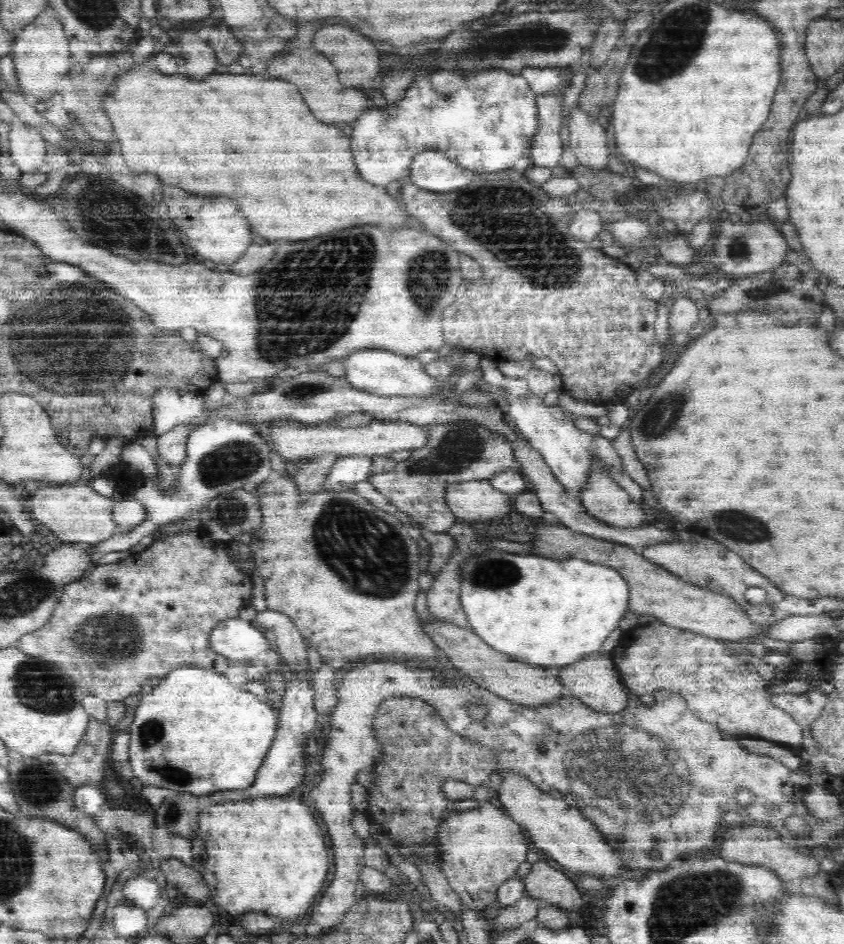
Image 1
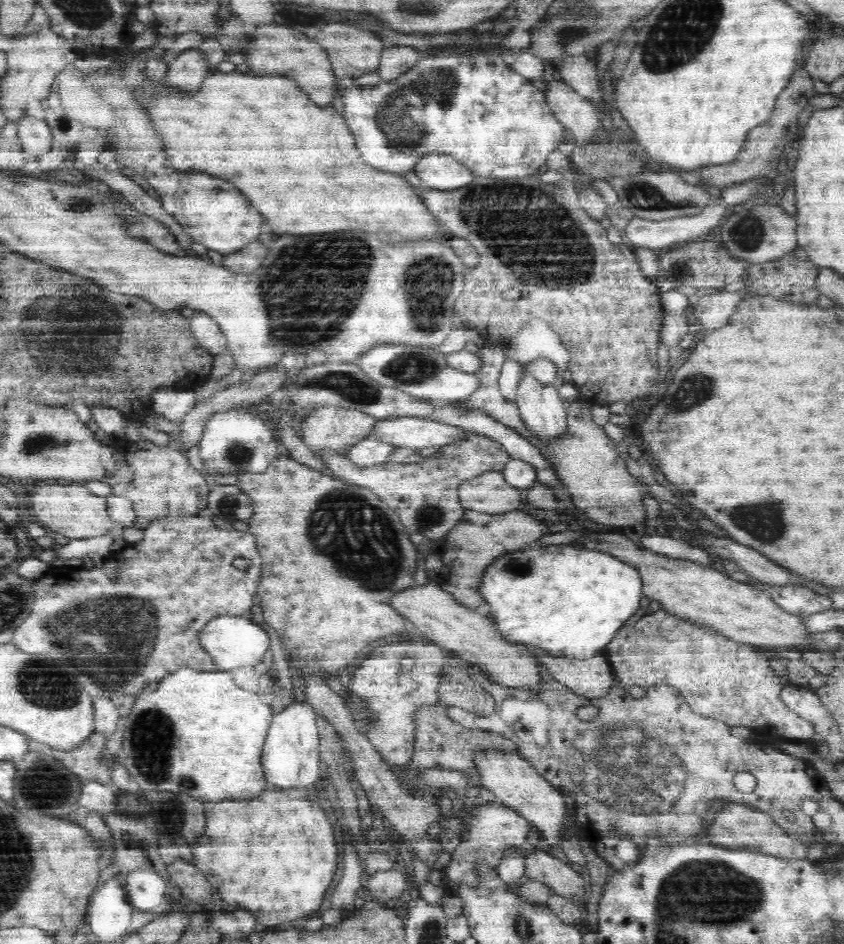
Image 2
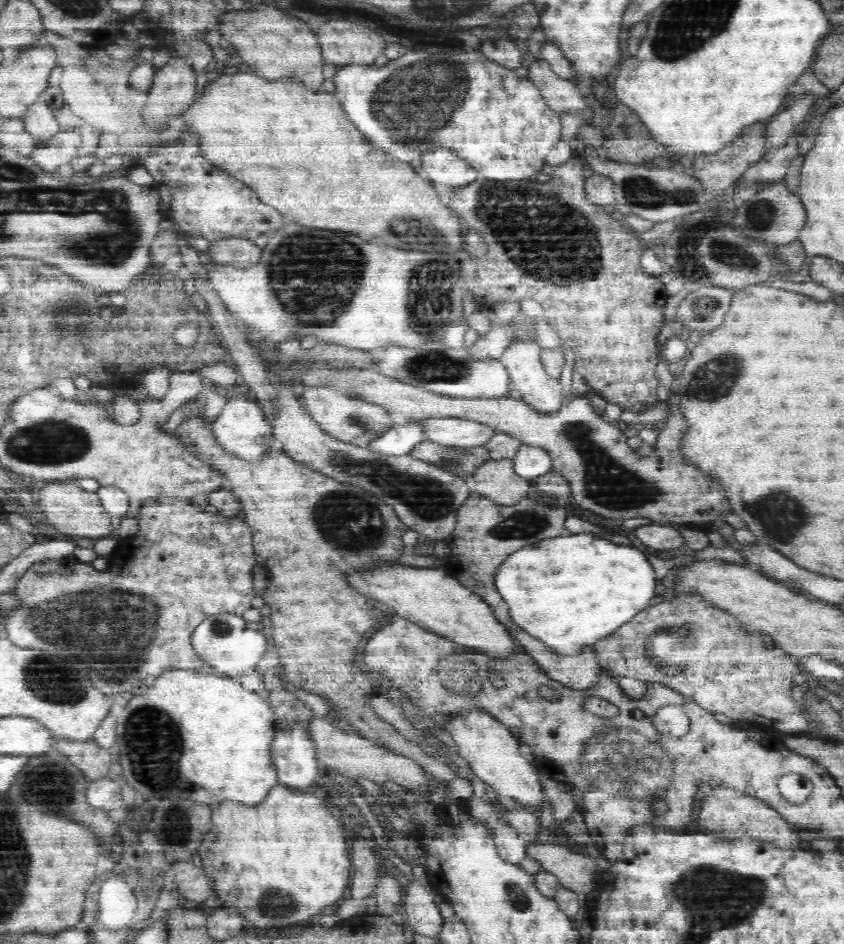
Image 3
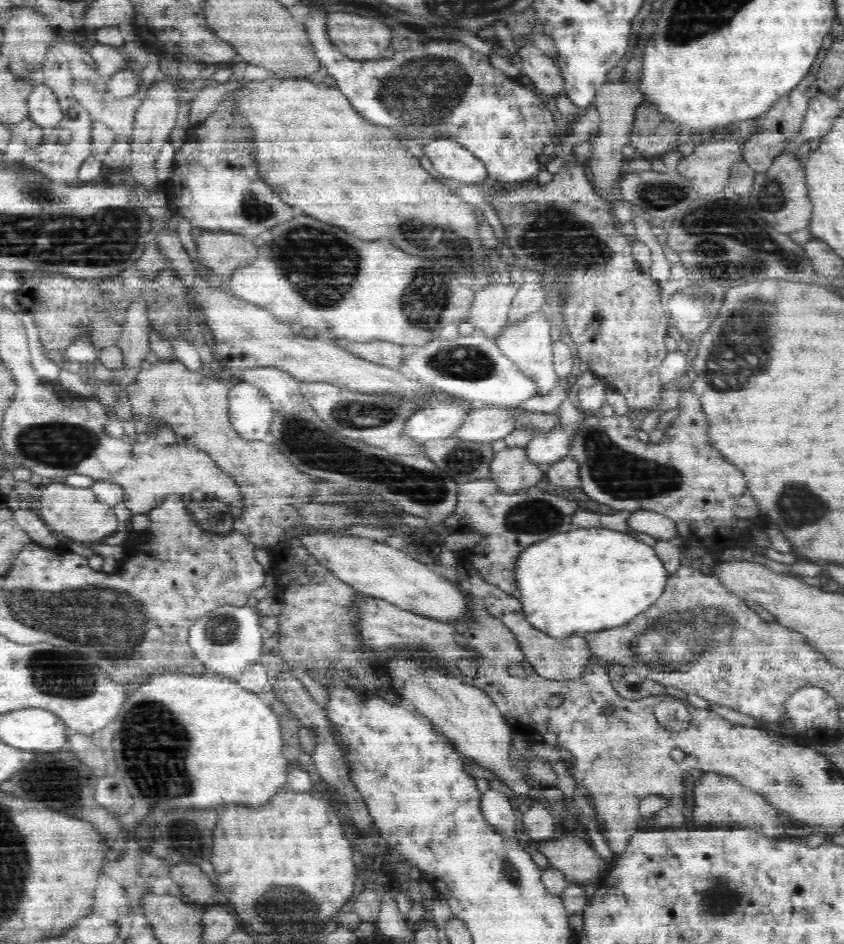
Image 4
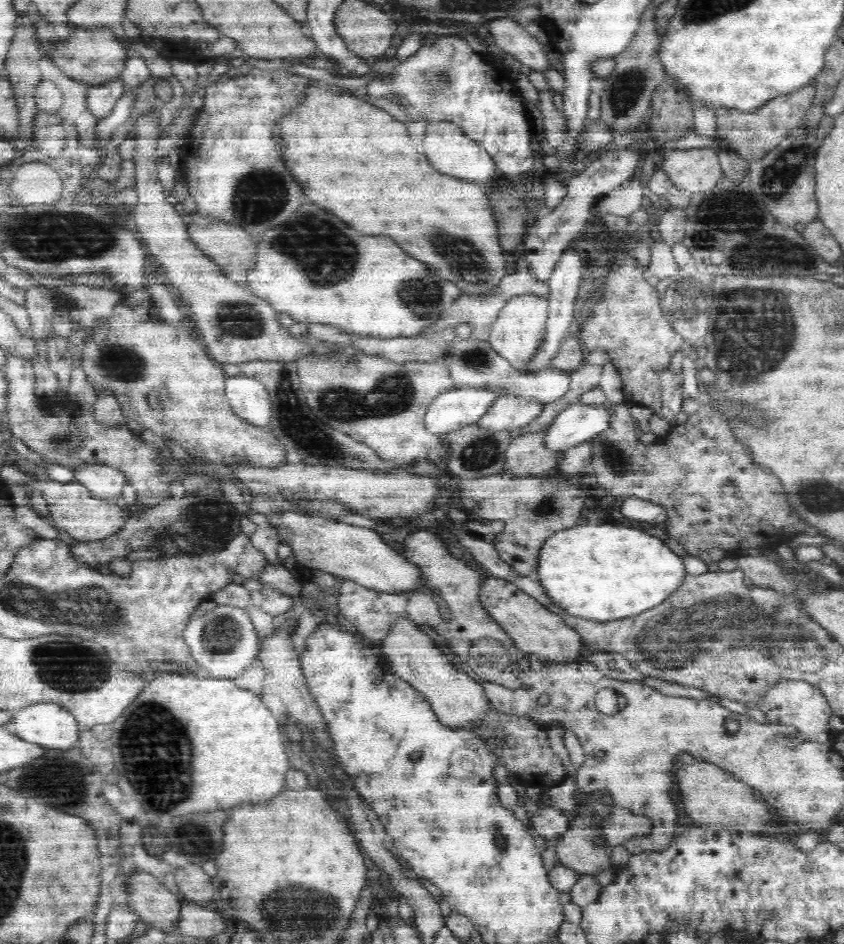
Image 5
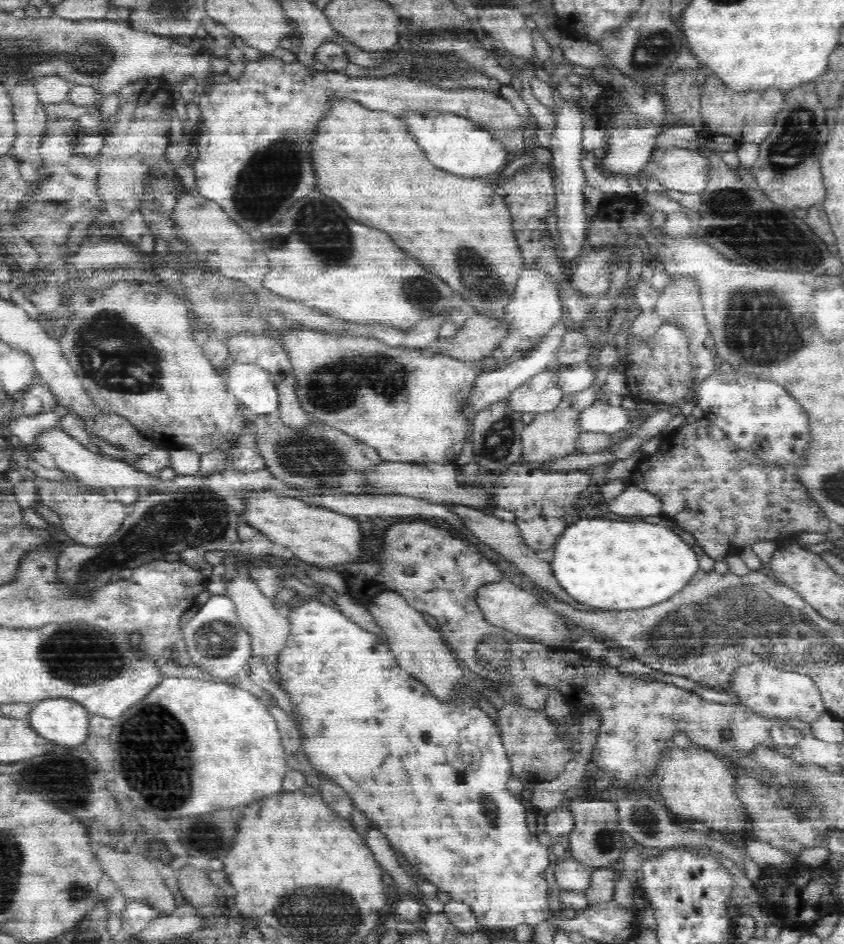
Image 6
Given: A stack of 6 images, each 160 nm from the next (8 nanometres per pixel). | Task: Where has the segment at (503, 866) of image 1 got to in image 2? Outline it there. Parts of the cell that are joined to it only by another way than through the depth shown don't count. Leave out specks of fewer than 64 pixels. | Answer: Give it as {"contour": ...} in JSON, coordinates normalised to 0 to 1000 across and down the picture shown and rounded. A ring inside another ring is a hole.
{"contour":[[[577,852],[564,854],[559,863],[552,864],[553,876],[547,877],[546,892],[540,900],[534,905],[534,914],[527,921],[528,928],[534,932],[553,933],[558,931],[557,911],[558,901],[565,897],[570,900],[570,905],[575,905],[575,909],[579,910],[579,914],[588,918],[595,903],[600,899],[605,899],[607,896],[617,895],[626,890],[626,881],[628,881],[628,870],[621,867],[613,858],[592,852]]]}

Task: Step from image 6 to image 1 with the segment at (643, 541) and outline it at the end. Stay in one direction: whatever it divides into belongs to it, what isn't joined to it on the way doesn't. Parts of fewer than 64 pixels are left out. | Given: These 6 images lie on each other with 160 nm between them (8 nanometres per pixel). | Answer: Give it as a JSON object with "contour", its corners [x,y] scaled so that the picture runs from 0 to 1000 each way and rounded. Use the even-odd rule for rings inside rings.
{"contour":[[[592,582],[557,589],[549,601],[545,635],[559,664],[585,689],[614,701],[649,706],[655,710],[685,701],[713,688],[716,678],[732,664],[745,644],[745,623],[732,605],[687,591],[666,593],[642,588],[614,588]]]}

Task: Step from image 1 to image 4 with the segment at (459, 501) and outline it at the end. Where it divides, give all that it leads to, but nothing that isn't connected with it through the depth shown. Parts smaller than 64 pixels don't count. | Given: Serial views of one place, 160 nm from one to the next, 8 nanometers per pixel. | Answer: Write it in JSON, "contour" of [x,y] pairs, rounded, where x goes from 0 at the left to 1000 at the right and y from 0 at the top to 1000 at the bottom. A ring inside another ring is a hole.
{"contour":[[[604,472],[588,479],[579,505],[588,507],[597,520],[607,522],[643,513],[647,496],[628,488],[626,472]]]}

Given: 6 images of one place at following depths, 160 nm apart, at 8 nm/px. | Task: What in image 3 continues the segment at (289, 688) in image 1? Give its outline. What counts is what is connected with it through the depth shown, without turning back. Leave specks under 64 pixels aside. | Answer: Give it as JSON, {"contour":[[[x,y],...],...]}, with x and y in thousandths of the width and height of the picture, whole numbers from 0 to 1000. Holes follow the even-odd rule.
{"contour":[[[351,768],[345,772],[328,775],[328,784],[323,786],[323,808],[328,813],[329,822],[333,824],[333,831],[342,835],[353,835],[353,837],[365,837],[376,822],[383,817],[382,811],[374,805],[374,793],[372,787],[365,783],[363,771]]]}

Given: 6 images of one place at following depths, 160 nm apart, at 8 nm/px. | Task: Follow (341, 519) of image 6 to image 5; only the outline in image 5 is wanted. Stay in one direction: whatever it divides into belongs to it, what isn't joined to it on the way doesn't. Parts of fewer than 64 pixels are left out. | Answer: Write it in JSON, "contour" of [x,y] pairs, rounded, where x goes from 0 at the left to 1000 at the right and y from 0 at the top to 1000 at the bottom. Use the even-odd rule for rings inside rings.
{"contour":[[[327,540],[315,549],[329,565],[333,576],[341,576],[352,595],[366,603],[378,603],[404,613],[415,612],[445,625],[483,625],[495,617],[496,605],[479,593],[468,577],[459,577],[455,568],[445,561],[351,540]]]}

